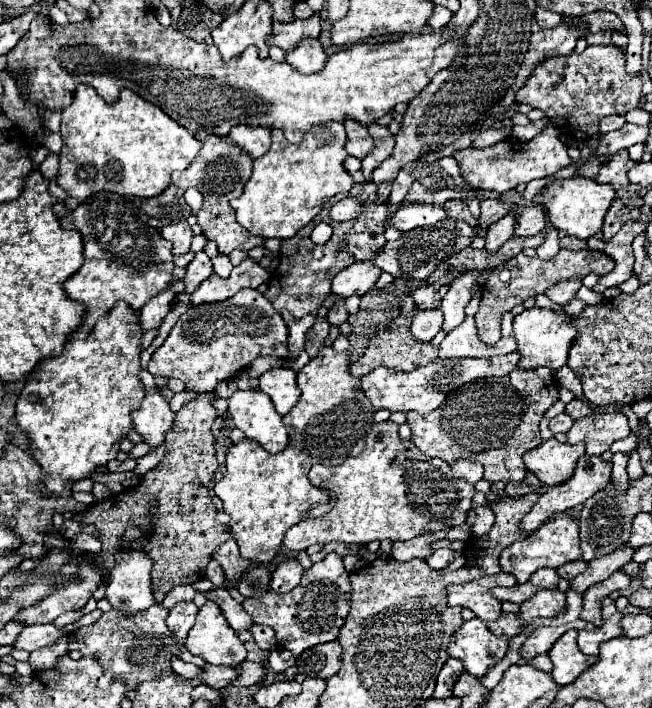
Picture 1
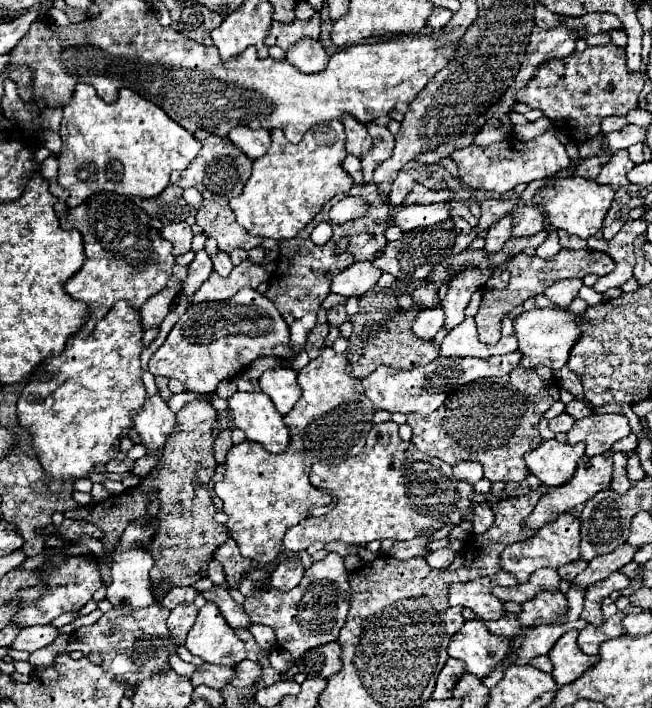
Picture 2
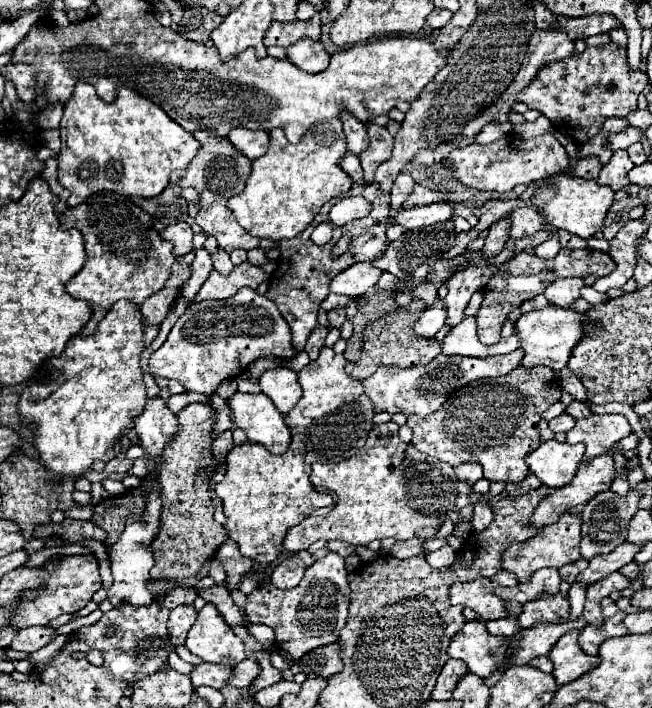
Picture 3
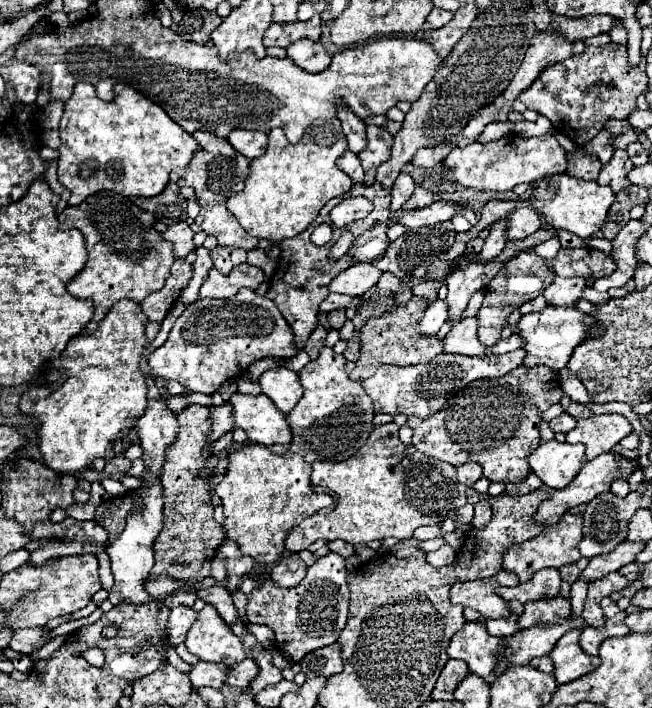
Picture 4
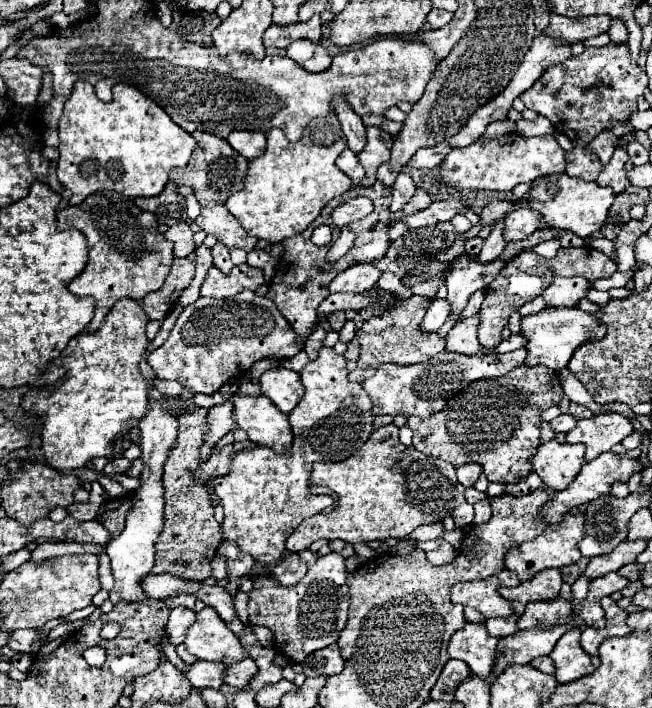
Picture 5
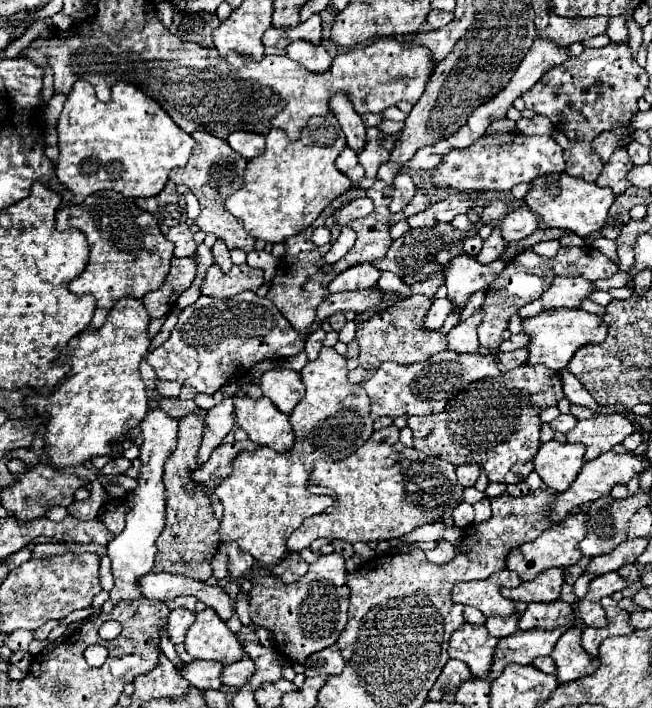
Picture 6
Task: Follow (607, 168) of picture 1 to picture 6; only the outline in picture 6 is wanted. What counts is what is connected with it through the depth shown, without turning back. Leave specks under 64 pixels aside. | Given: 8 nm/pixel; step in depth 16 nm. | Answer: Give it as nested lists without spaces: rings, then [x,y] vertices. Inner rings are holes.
[[[616,150],[610,158],[610,162],[604,166],[602,174],[598,176],[596,184],[598,186],[608,186],[614,190],[614,194],[622,194],[630,182],[626,178],[626,174],[632,170],[632,162],[630,162],[630,156],[626,150]]]

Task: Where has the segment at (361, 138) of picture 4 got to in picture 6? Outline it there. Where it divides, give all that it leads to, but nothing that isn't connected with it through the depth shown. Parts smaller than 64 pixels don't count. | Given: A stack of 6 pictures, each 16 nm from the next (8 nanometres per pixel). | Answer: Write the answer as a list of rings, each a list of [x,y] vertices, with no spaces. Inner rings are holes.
[[[336,94],[330,100],[330,108],[332,108],[334,116],[338,118],[338,122],[346,134],[348,148],[354,152],[360,152],[366,146],[366,126],[362,124],[360,116],[354,112],[348,98],[344,94]]]

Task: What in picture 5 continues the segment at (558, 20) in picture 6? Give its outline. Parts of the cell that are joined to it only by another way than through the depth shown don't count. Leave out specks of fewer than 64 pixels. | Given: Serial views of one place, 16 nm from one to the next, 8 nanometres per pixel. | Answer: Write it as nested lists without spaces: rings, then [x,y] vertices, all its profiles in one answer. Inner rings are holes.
[[[552,14],[550,24],[544,32],[554,34],[554,36],[564,36],[564,40],[568,40],[570,44],[586,40],[590,36],[598,36],[608,32],[612,24],[610,16],[588,16],[588,18],[564,18],[564,16],[556,16]]]

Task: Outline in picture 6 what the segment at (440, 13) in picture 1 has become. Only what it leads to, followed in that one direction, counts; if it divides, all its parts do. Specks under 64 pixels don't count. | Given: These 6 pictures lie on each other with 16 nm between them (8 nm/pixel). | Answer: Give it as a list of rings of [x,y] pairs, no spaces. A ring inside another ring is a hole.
[[[430,10],[426,22],[432,26],[432,28],[442,28],[446,26],[450,20],[454,18],[454,12],[444,12],[444,10]]]

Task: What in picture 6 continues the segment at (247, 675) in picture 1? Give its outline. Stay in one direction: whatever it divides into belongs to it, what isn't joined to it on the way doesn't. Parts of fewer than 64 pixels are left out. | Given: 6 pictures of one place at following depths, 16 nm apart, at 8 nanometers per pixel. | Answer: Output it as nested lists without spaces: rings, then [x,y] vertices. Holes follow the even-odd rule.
[[[244,658],[236,664],[230,664],[224,668],[224,684],[240,688],[240,684],[246,684],[248,678],[252,676],[252,672],[256,670],[256,666],[252,664],[250,658]]]

